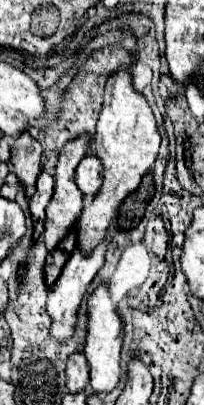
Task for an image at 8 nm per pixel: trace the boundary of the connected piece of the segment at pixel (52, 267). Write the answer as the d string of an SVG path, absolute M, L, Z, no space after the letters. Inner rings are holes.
M122 65L106 81L104 105L102 105L100 119L96 123L96 133L94 133L96 157L104 165L102 189L96 193L92 203L82 209L82 215L80 215L80 219L76 223L76 229L72 227L68 237L64 241L60 241L58 249L48 253L48 259L46 259L48 285L52 285L52 281L56 281L56 277L60 277L60 271L62 271L64 263L68 261L68 255L74 251L74 247L76 247L76 231L78 231L78 245L84 251L94 249L106 237L108 225L116 217L116 211L118 211L120 203L132 191L138 189L142 177L154 167L154 161L156 161L156 155L158 155L158 149L160 149L160 141L162 141L162 137L158 133L154 113L152 113L146 97L142 93L138 93L134 89L134 85L132 85L132 69L130 69L130 65Z

